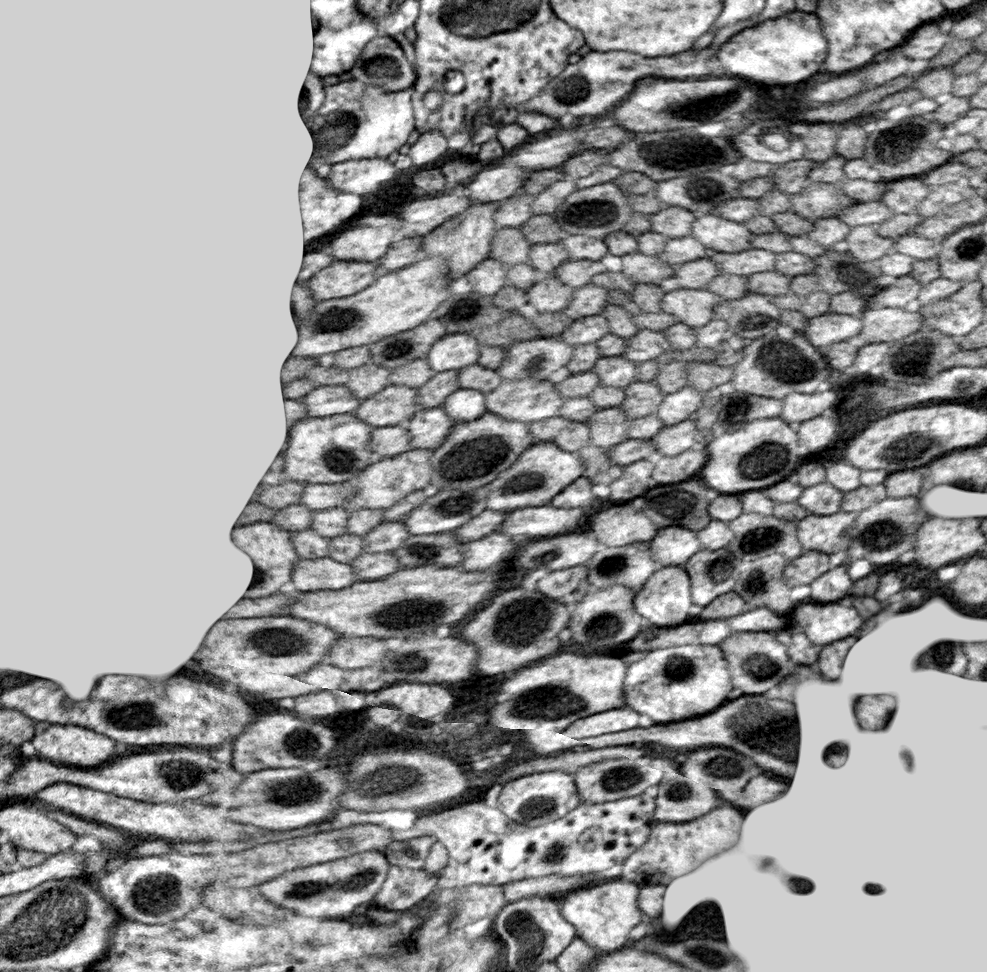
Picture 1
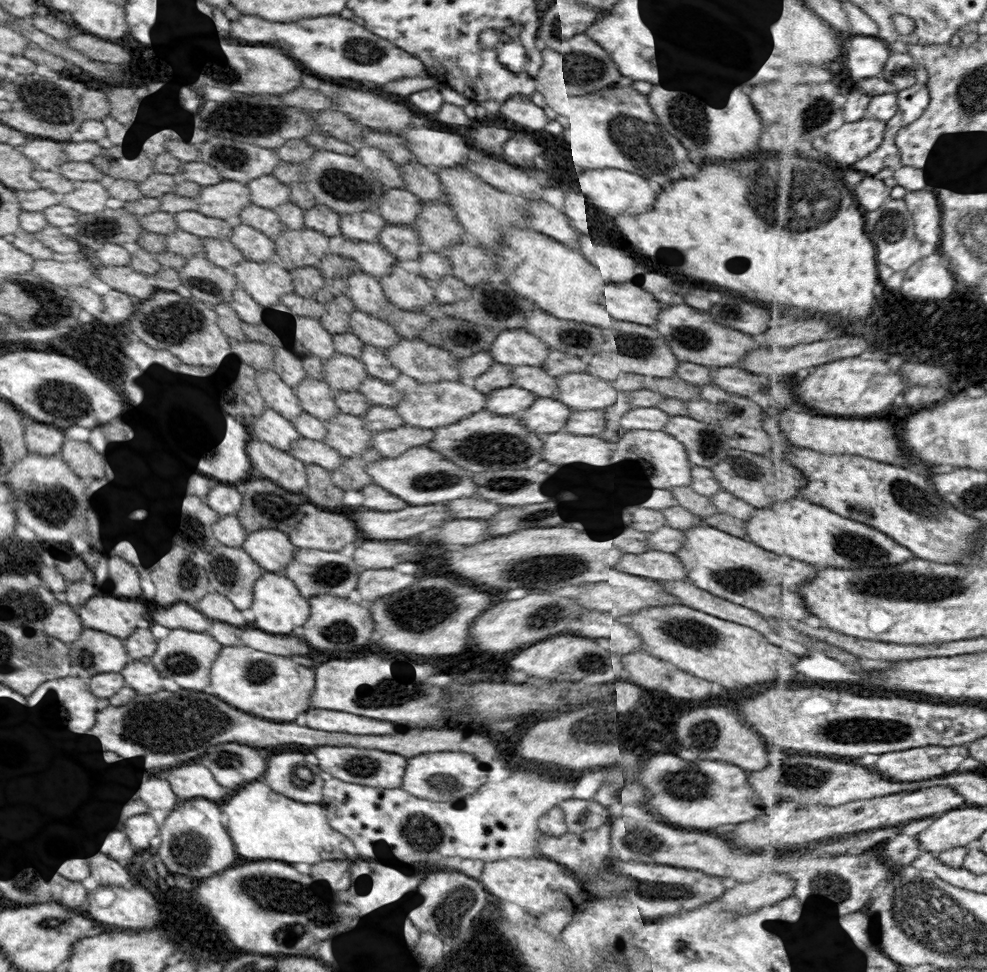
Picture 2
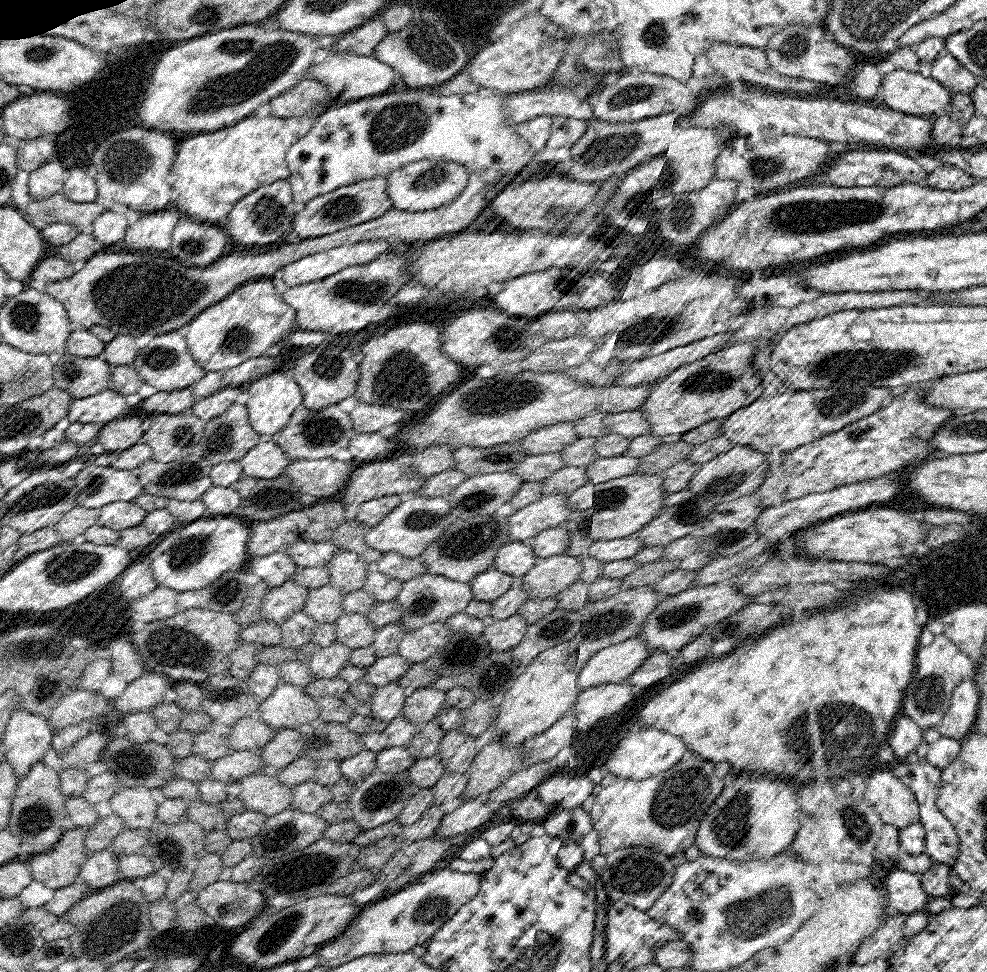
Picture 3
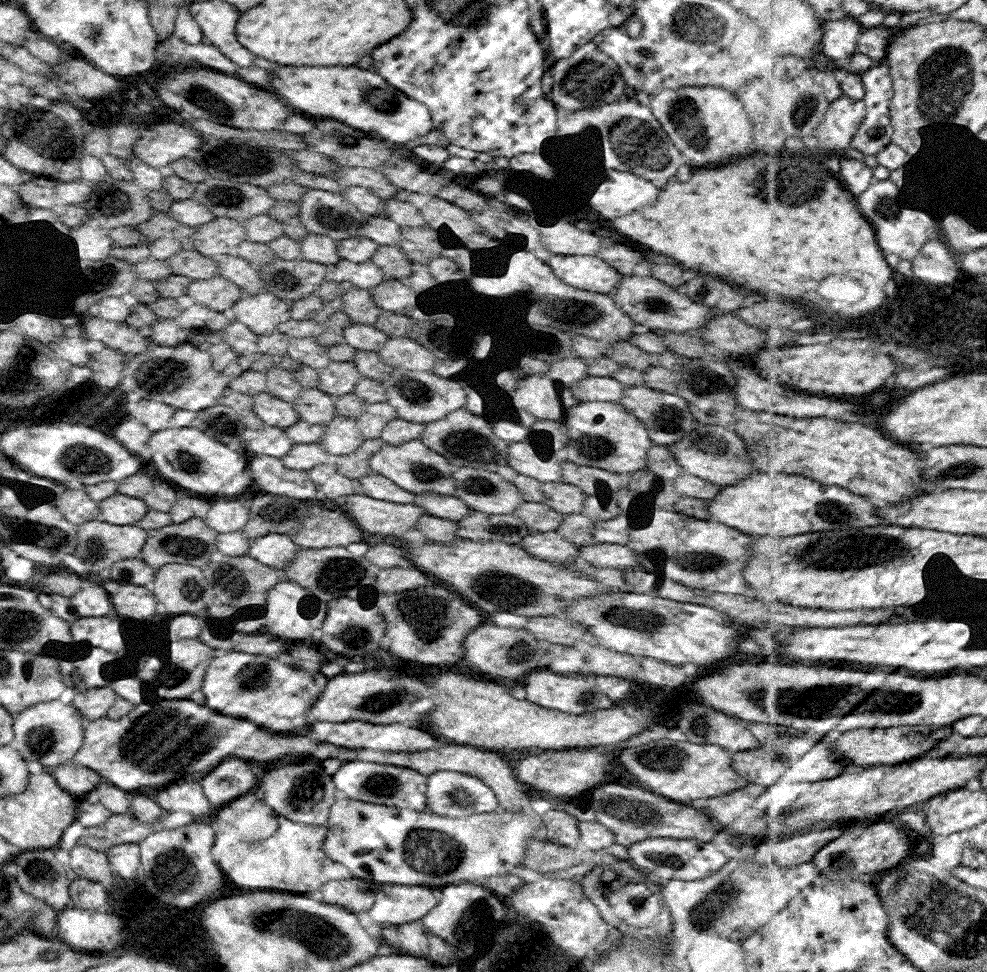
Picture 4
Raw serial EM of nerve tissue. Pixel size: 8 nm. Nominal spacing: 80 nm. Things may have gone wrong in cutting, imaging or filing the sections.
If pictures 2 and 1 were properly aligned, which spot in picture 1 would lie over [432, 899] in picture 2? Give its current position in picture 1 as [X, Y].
[546, 921]

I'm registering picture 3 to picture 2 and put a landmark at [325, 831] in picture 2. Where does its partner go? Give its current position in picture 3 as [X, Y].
[288, 146]

